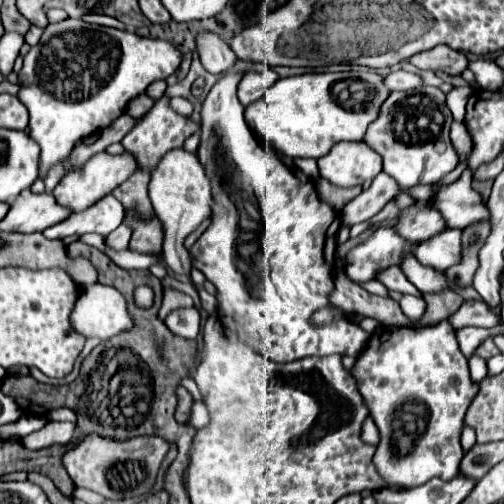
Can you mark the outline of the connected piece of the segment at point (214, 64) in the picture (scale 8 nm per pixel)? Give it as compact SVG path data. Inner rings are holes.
M208 30L198 32L196 50L200 54L202 66L212 74L224 74L236 62L236 56L234 56L232 48L228 46L228 42Z

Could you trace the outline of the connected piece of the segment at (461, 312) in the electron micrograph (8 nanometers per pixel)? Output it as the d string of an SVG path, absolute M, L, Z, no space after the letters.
M464 300L462 308L458 308L452 316L446 318L454 328L464 326L480 326L480 328L494 328L498 324L496 312L490 310L482 300Z

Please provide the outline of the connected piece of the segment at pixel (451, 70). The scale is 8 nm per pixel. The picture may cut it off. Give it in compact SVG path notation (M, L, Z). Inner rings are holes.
M438 44L432 50L418 52L410 56L408 62L420 70L442 70L446 74L462 74L462 70L468 66L466 56L446 44Z

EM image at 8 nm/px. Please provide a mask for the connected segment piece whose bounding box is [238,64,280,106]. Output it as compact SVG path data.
M264 64L260 68L262 68L260 72L248 72L238 84L238 98L244 106L262 98L266 88L270 88L280 78L268 64Z

